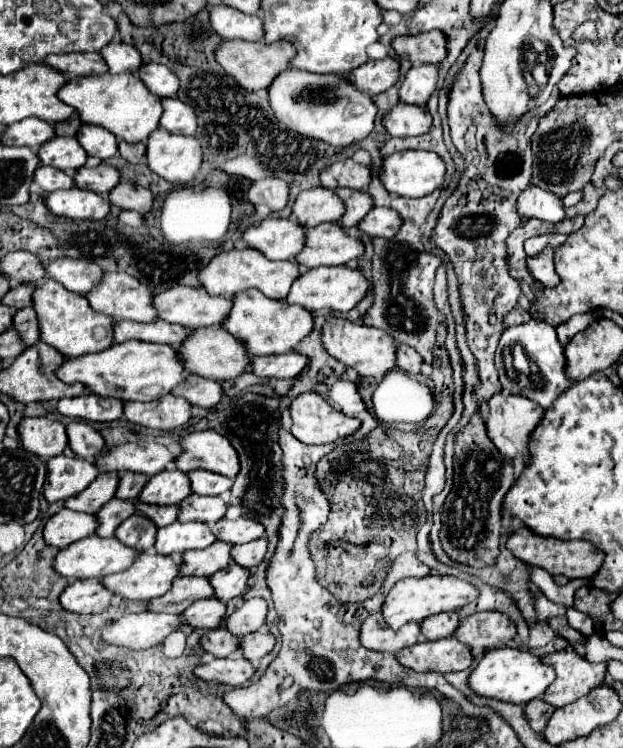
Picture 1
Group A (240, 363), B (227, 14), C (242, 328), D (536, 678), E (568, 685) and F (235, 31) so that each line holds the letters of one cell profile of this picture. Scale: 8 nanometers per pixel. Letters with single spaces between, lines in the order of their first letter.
A
B F
C
D
E

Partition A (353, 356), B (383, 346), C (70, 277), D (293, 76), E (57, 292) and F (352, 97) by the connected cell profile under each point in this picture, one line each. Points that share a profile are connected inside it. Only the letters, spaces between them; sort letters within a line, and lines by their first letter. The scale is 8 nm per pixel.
A B
C
D F
E

